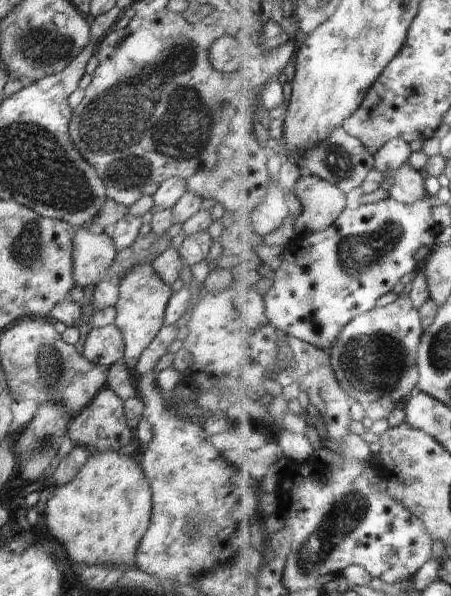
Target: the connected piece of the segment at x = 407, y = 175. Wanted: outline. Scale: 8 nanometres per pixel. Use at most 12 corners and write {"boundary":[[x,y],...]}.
{"boundary":[[412,166],[395,176],[392,196],[415,204],[427,198],[427,175]]}

